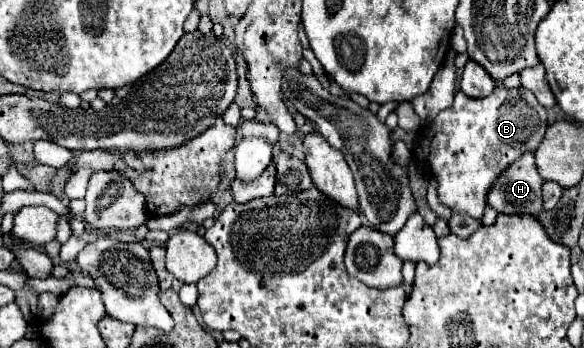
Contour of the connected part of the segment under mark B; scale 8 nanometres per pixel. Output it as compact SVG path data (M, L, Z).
M497 84L487 98L469 98L461 90L451 108L437 114L417 156L431 168L439 182L439 200L453 212L481 218L487 190L501 172L525 152L535 152L547 130L547 110L525 88L509 90Z

